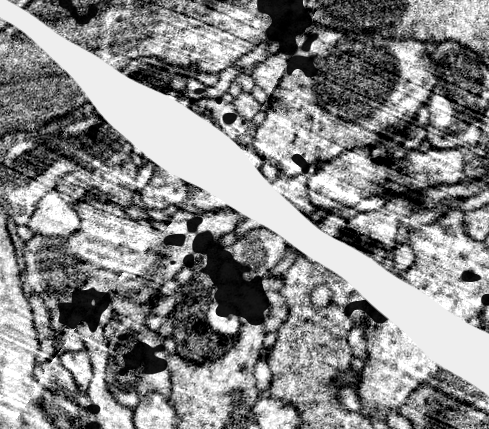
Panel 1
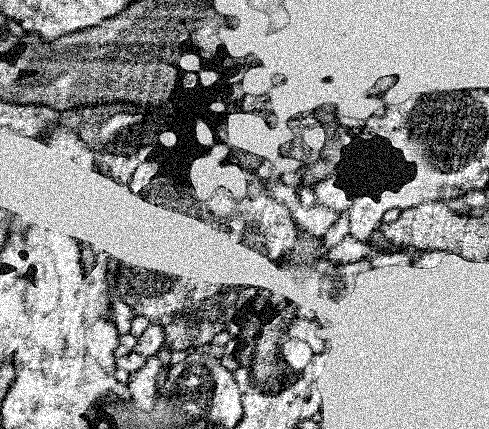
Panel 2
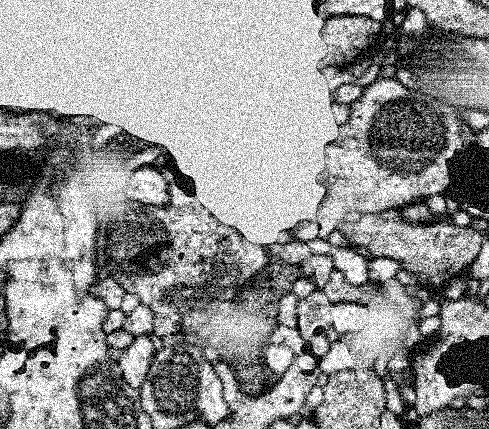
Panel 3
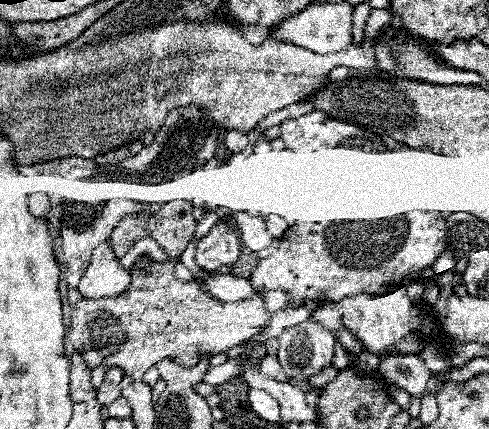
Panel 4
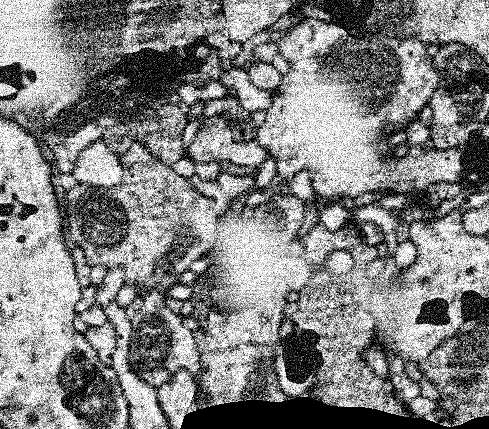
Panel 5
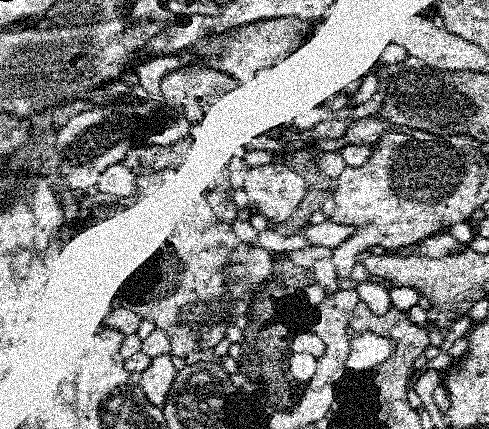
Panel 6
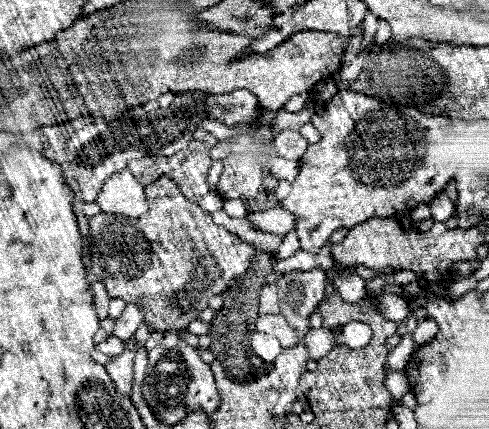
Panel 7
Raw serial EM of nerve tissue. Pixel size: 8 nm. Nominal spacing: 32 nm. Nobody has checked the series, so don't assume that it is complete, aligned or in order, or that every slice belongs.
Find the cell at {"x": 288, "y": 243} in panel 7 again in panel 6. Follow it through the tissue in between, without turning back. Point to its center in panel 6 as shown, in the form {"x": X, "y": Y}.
{"x": 324, "y": 272}

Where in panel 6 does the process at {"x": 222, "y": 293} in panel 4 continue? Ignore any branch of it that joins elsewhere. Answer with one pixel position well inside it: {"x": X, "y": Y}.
{"x": 328, "y": 235}

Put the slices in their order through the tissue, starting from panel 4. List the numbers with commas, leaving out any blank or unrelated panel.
4, 1, 5, 7, 2, 3, 6

